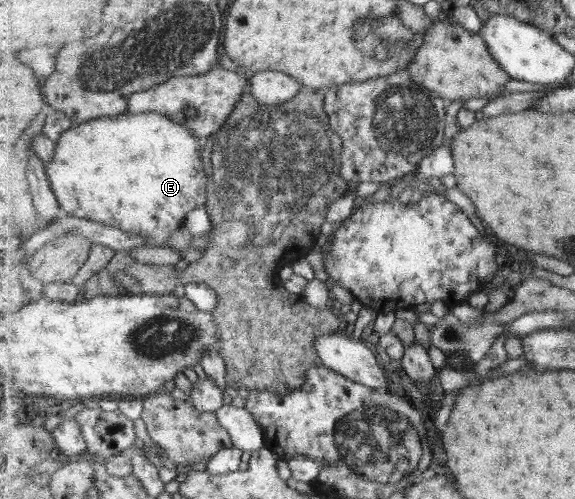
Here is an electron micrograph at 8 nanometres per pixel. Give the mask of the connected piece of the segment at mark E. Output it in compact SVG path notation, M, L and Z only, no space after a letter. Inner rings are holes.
M124 111L117 116L76 122L57 142L52 163L46 163L46 174L63 214L102 222L128 231L130 235L140 235L148 239L146 246L149 247L164 247L170 243L170 237L184 226L186 215L194 209L204 208L208 201L211 181L204 169L202 147L191 129L168 115Z

